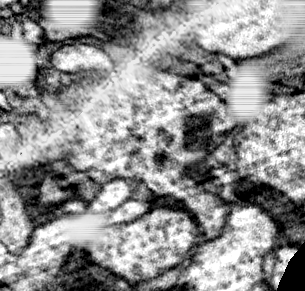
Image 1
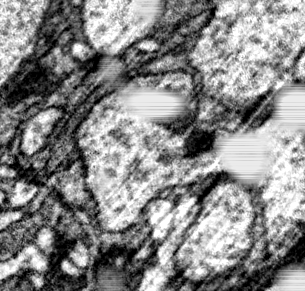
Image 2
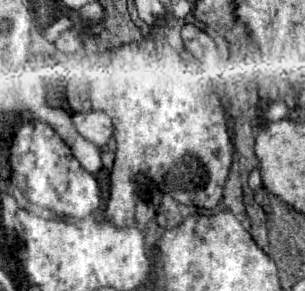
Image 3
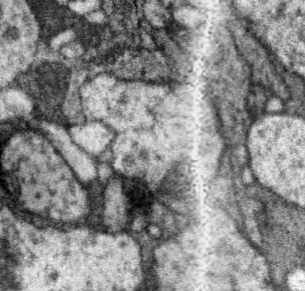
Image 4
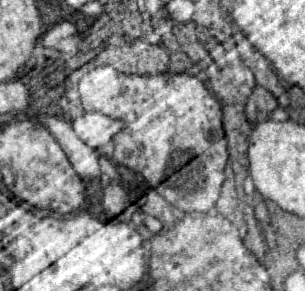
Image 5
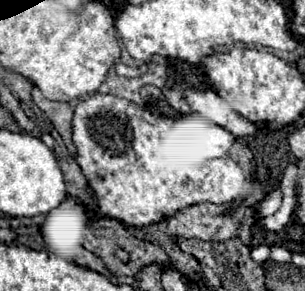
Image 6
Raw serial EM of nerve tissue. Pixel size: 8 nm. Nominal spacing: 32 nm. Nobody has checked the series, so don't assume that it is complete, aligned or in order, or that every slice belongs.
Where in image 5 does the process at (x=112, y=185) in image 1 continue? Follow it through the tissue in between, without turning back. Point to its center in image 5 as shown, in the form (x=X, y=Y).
(x=97, y=131)

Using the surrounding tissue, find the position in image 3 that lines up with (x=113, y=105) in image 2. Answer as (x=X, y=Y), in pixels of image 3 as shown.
(x=211, y=122)

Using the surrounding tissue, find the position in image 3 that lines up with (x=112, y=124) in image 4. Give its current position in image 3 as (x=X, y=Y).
(x=118, y=115)

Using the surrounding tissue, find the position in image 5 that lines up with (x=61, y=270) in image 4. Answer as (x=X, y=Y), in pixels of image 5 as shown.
(x=60, y=262)

